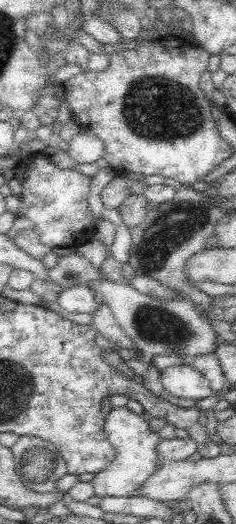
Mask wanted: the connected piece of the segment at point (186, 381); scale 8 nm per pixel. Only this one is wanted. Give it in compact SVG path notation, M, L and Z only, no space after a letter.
M175 365L160 373L163 388L167 393L180 398L200 400L205 397L219 395L213 392L211 384L192 366Z

